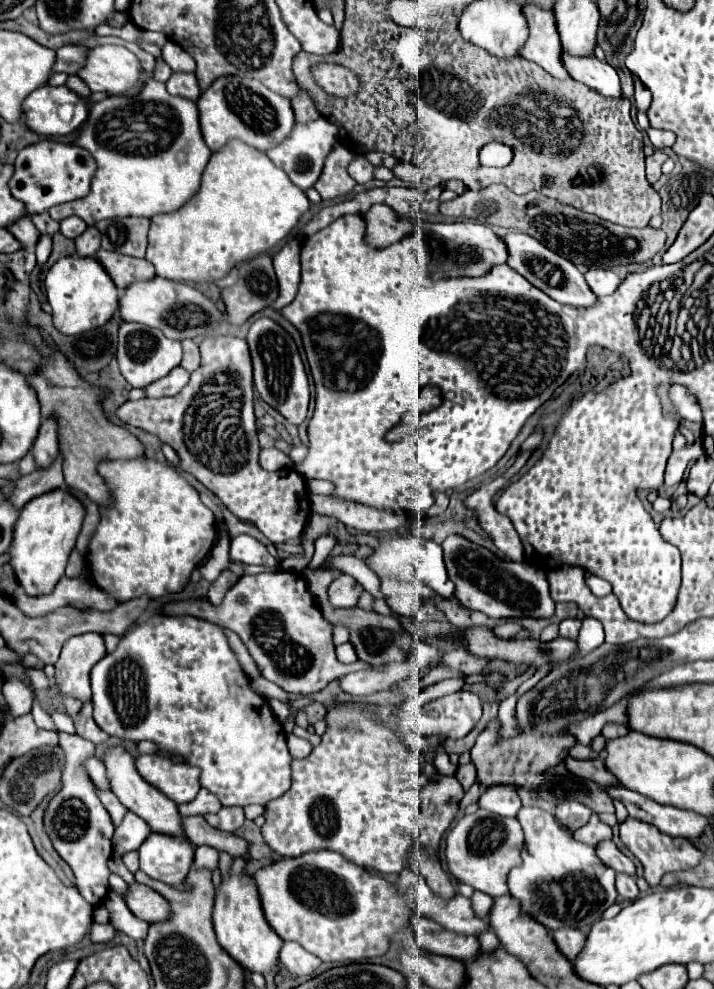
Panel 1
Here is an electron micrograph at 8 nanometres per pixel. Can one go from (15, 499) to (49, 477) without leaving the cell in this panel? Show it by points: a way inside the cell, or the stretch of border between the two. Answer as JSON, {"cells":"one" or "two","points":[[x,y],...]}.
{"cells":"one","points":[[34,490]]}

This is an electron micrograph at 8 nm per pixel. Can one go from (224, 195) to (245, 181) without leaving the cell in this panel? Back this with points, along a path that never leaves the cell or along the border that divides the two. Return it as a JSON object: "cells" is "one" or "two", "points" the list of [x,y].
{"cells":"one","points":[[236,189]]}

